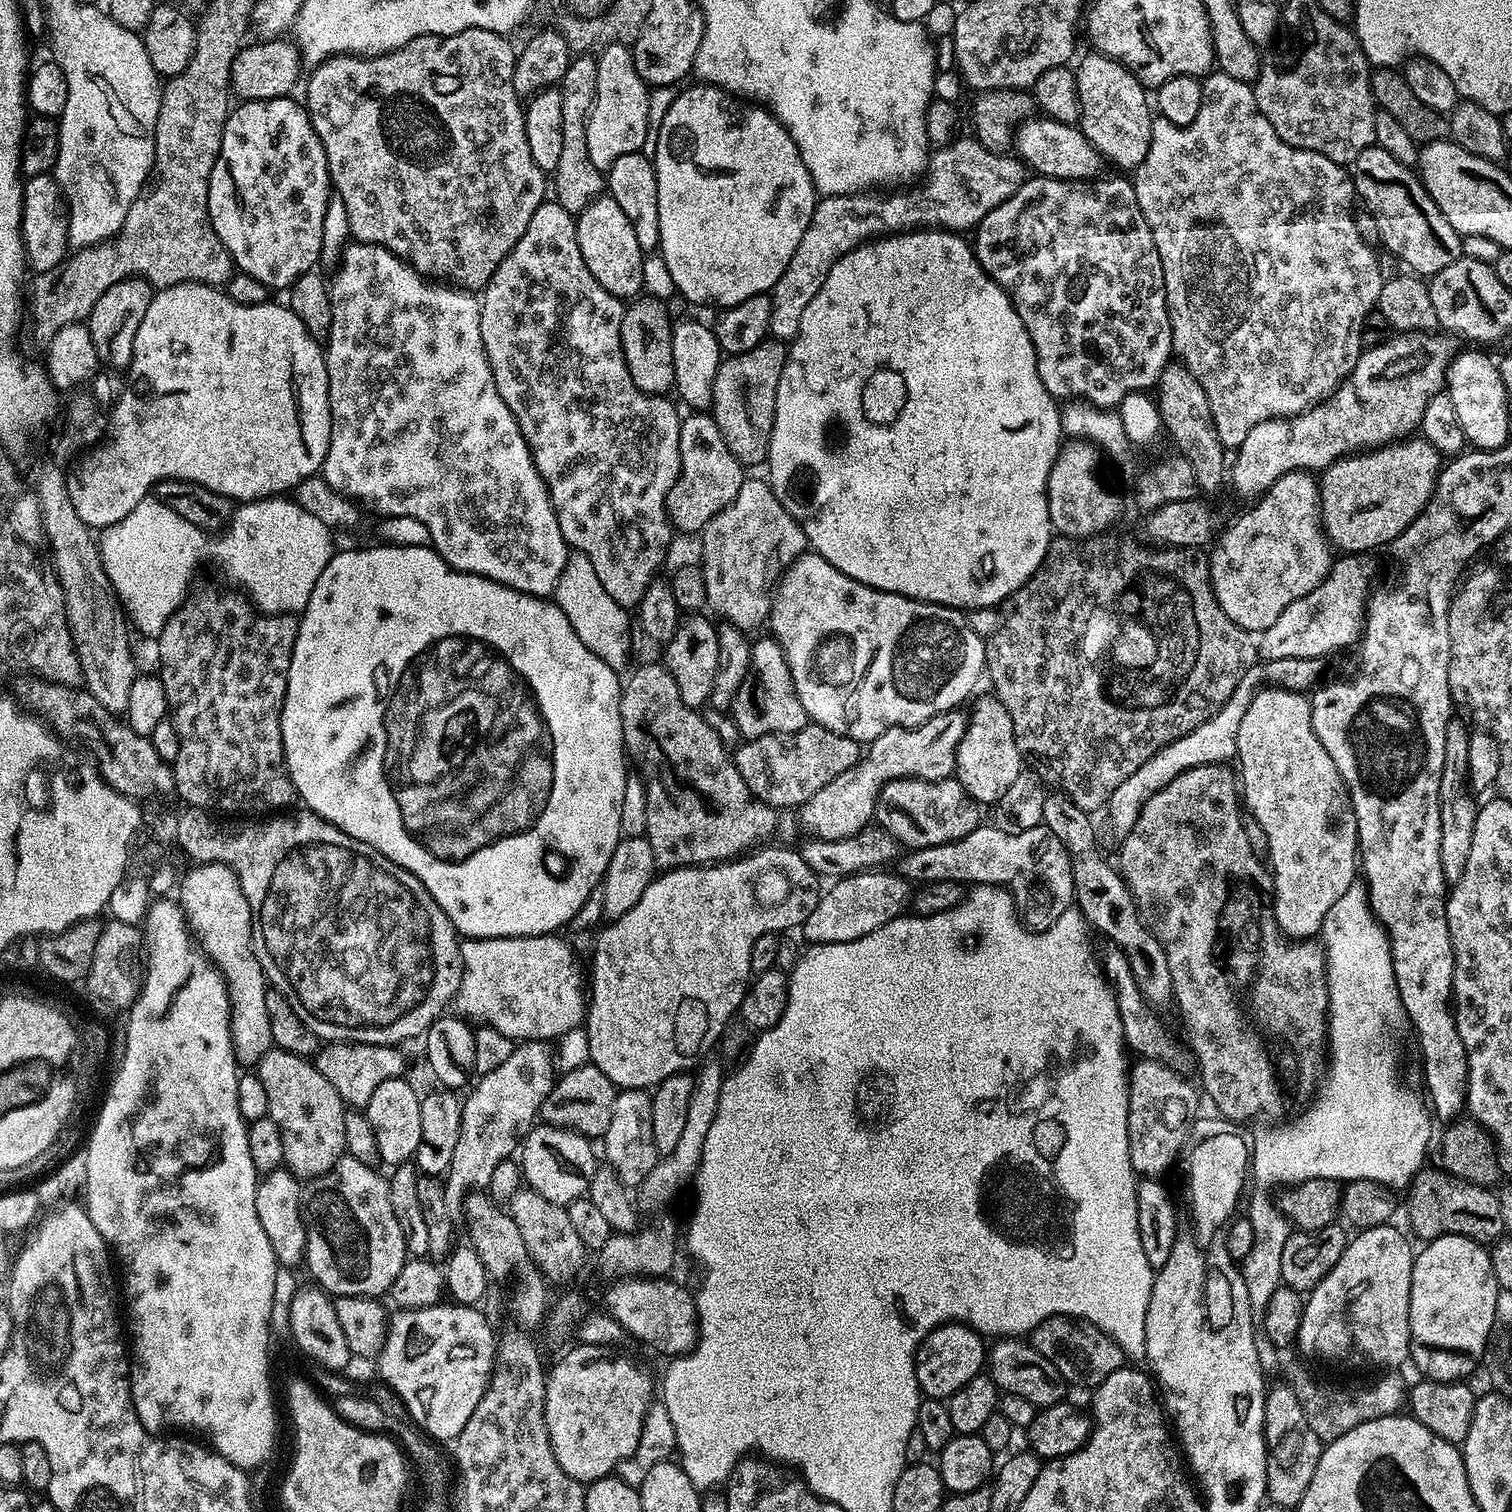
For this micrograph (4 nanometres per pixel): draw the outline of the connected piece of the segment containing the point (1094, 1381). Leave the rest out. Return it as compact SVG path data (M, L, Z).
M1051 1316L1030 1332L1032 1349L1046 1358L1069 1385L1081 1384L1091 1389L1100 1384L1114 1370L1125 1367L1126 1354L1098 1326L1074 1316Z

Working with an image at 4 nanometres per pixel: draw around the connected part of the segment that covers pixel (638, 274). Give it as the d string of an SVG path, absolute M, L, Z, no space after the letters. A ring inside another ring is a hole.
M601 194L575 217L575 221L578 250L582 250L582 258L586 266L590 266L590 274L594 274L594 278L598 278L600 285L610 294L621 298L639 297L640 287L644 284L646 254L638 246L634 226L630 226L630 218L622 214L622 206L618 206L612 196Z

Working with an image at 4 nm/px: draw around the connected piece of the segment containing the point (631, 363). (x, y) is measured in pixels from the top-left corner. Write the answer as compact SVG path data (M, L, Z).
M641 295L624 309L620 323L620 345L624 351L626 370L634 378L634 386L649 394L668 394L674 388L674 320L668 317L668 308L656 296Z

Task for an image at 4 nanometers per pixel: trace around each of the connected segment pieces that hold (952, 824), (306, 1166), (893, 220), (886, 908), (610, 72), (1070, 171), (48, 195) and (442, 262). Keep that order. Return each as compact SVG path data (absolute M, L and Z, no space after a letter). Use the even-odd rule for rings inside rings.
M909 778L907 780L892 780L881 790L876 799L874 820L885 832L892 833L892 839L896 841L897 845L909 850L938 846L942 843L954 843L956 840L964 838L982 824L980 812L982 812L981 805L973 800L972 795L955 778L946 780L917 780ZM896 812L901 812L916 828L896 828Z
M273 1047L258 1065L262 1086L266 1086L268 1115L281 1134L283 1167L297 1180L307 1182L326 1174L339 1162L344 1150L344 1099L322 1078L311 1059Z
M857 194L817 199L810 226L806 226L806 234L802 234L802 242L798 242L798 250L794 250L794 258L790 258L790 266L786 266L782 278L778 278L770 293L772 313L768 331L775 339L781 342L796 339L798 326L802 326L802 313L806 311L806 306L810 306L814 294L822 290L822 282L826 282L826 274L830 274L830 266L834 266L838 258L854 250L859 244L866 244L883 236L935 227L936 211L927 195L920 200L911 200L908 196L888 196L883 200L880 196L883 195Z
M865 870L853 876L839 877L829 884L832 885L823 889L817 905L802 925L802 931L812 944L854 942L896 919L910 900L909 885L892 870Z
M607 44L596 58L596 64L594 63L596 93L586 126L586 146L590 149L590 162L594 162L594 166L598 166L600 172L607 173L608 168L614 166L618 158L622 158L622 154L641 151L646 142L650 88L634 66L629 45Z
M1033 118L1025 120L1016 130L1015 151L1019 159L1033 173L1051 176L1054 180L1091 180L1099 177L1102 157L1079 127L1063 124L1054 118Z
M47 172L29 175L24 180L24 210L20 219L20 234L24 238L26 264L36 274L59 269L70 252L68 242L68 201L55 175Z
M467 28L453 36L419 36L411 40L406 46L395 48L394 51L386 52L382 56L332 56L331 59L317 65L311 71L313 72L312 77L308 80L306 111L328 155L328 178L331 187L334 189L335 195L342 198L342 206L346 206L346 218L350 218L350 230L352 231L351 239L361 244L377 244L382 246L400 257L405 264L408 264L415 272L419 272L421 276L429 281L447 282L449 285L461 290L483 290L487 286L494 274L494 270L498 270L502 258L506 258L506 254L510 254L510 250L514 250L518 238L522 238L522 234L526 234L526 226L530 226L530 214L534 214L534 210L538 210L538 206L545 203L546 200L546 196L544 196L546 173L540 169L538 162L534 162L534 158L530 158L530 142L526 142L524 108L522 107L521 97L517 96L514 90L514 66L516 65L518 52L515 47L512 49L512 44L508 40L511 39L507 35L491 32L490 30L482 30L481 28Z

